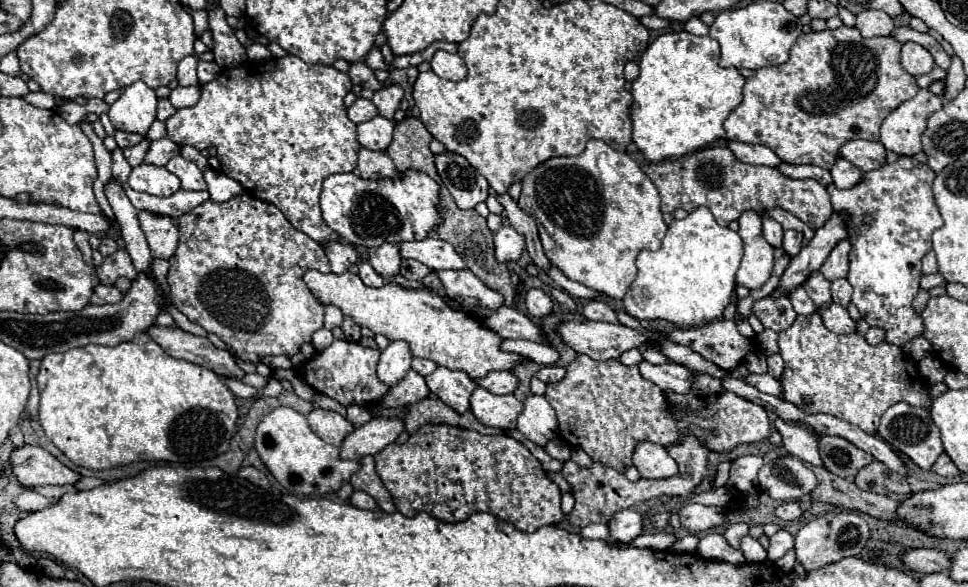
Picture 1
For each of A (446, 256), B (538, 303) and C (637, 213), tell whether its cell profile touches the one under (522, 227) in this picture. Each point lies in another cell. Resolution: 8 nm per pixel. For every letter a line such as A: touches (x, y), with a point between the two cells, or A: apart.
A: apart
B: apart
C: touches (537, 231)

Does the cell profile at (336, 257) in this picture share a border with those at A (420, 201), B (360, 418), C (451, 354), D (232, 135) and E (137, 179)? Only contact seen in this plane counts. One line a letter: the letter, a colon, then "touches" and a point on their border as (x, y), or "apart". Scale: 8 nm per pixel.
A: touches (350, 243)
B: apart
C: touches (338, 273)
D: touches (330, 240)
E: apart

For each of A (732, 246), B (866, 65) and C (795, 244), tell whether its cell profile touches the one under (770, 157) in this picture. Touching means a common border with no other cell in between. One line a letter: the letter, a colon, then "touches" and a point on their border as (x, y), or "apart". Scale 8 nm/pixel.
A: apart
B: touches (759, 144)
C: apart

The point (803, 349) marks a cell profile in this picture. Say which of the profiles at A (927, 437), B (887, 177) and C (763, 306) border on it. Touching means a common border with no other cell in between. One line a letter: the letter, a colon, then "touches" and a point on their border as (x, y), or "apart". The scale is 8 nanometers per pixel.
A: touches (896, 403)
B: touches (893, 343)
C: touches (790, 326)

